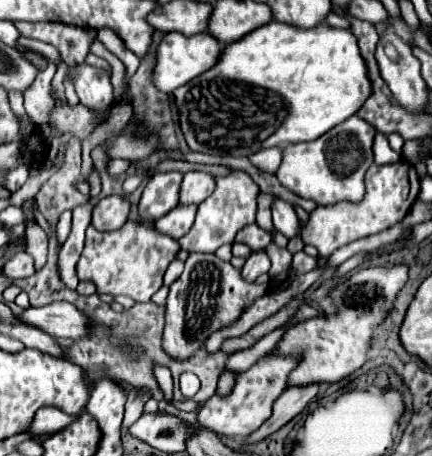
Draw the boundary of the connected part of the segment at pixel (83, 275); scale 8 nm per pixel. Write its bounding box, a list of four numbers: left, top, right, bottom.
[77,219,179,301]

